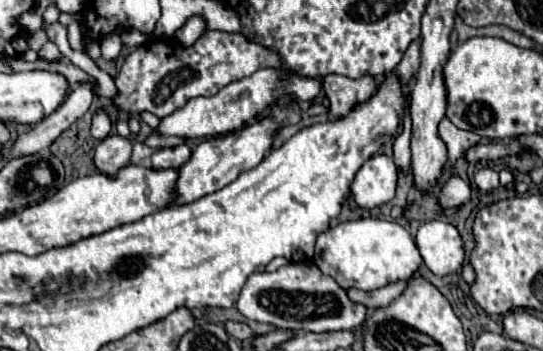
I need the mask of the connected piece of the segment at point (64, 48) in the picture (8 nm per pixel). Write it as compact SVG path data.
M55 22L55 24L51 24L45 30L47 30L47 38L59 46L59 50L61 50L63 56L67 56L69 52L73 52L71 46L69 46L69 40L67 40L67 28L61 22Z

